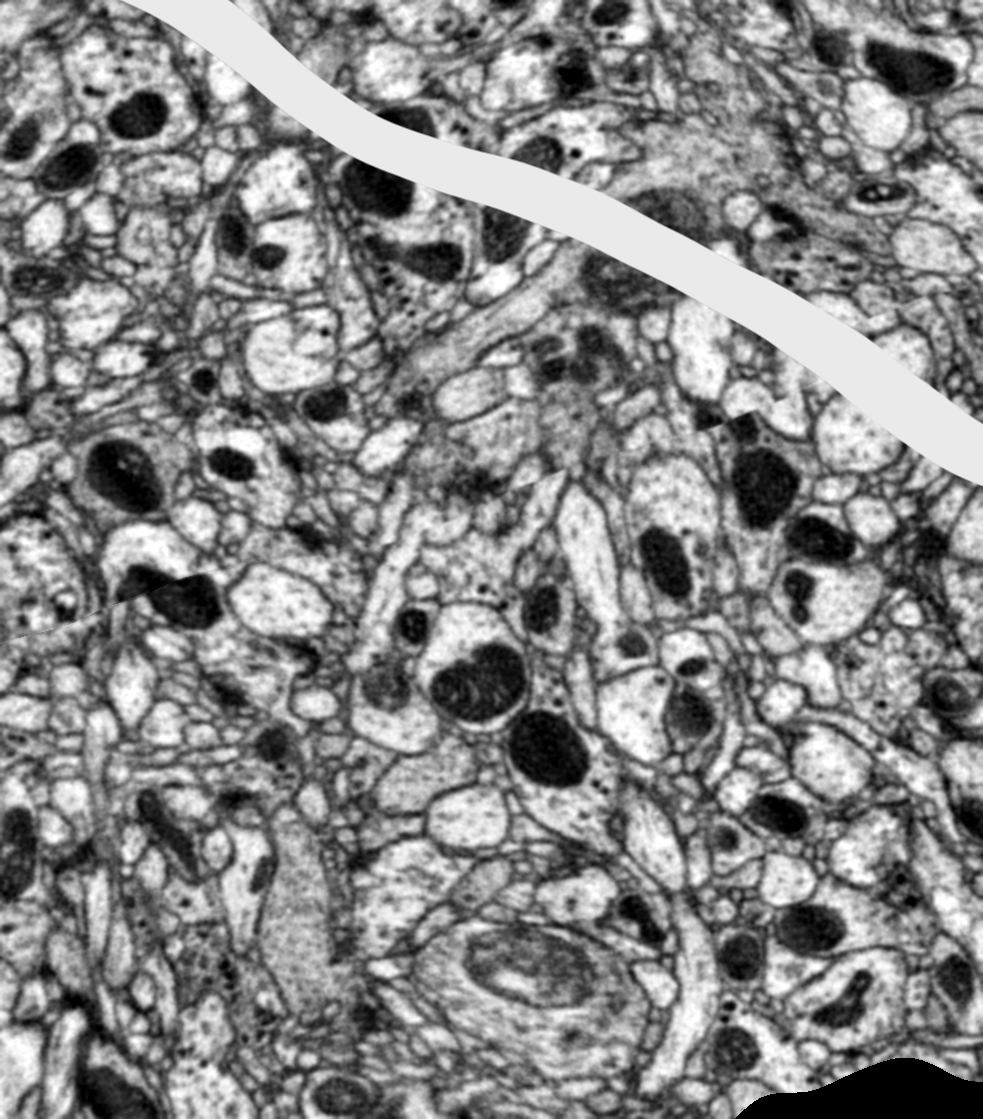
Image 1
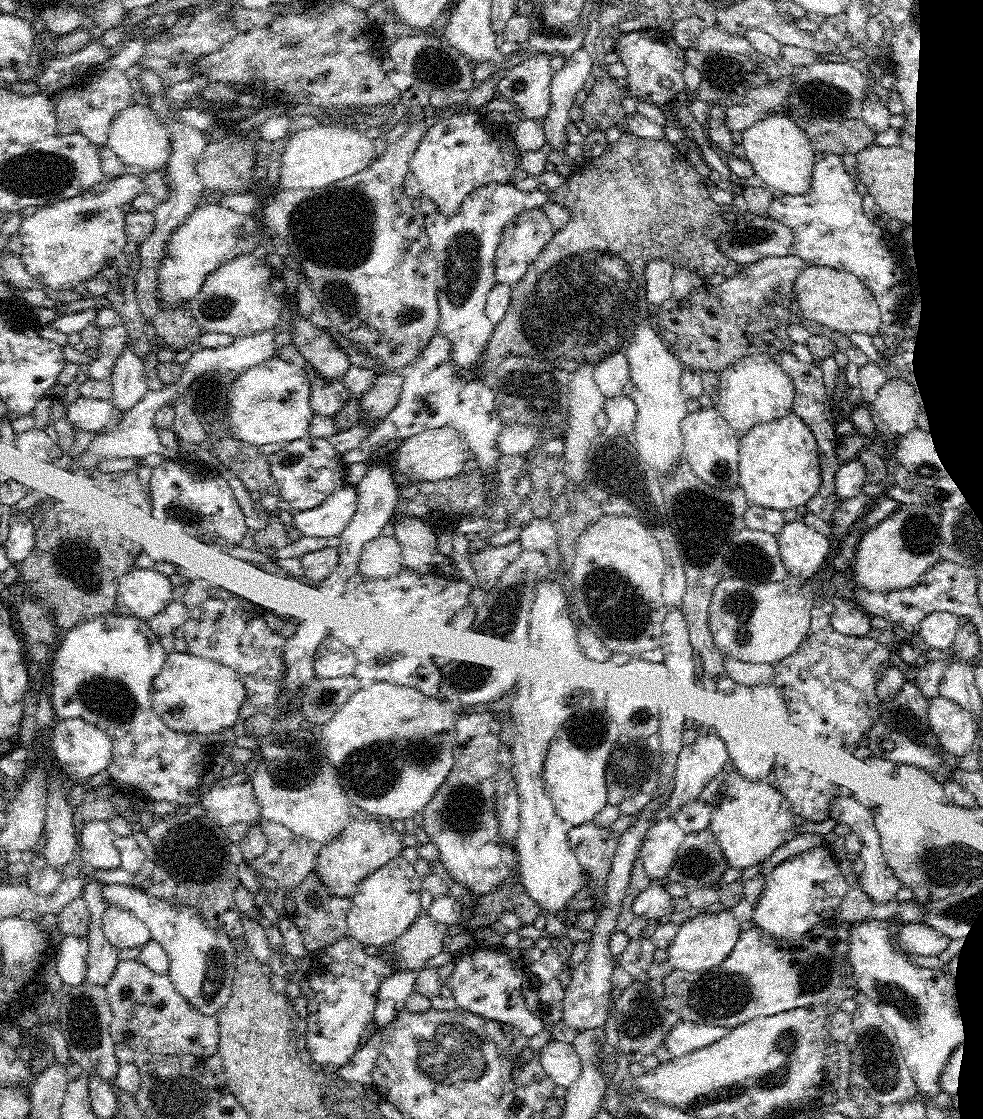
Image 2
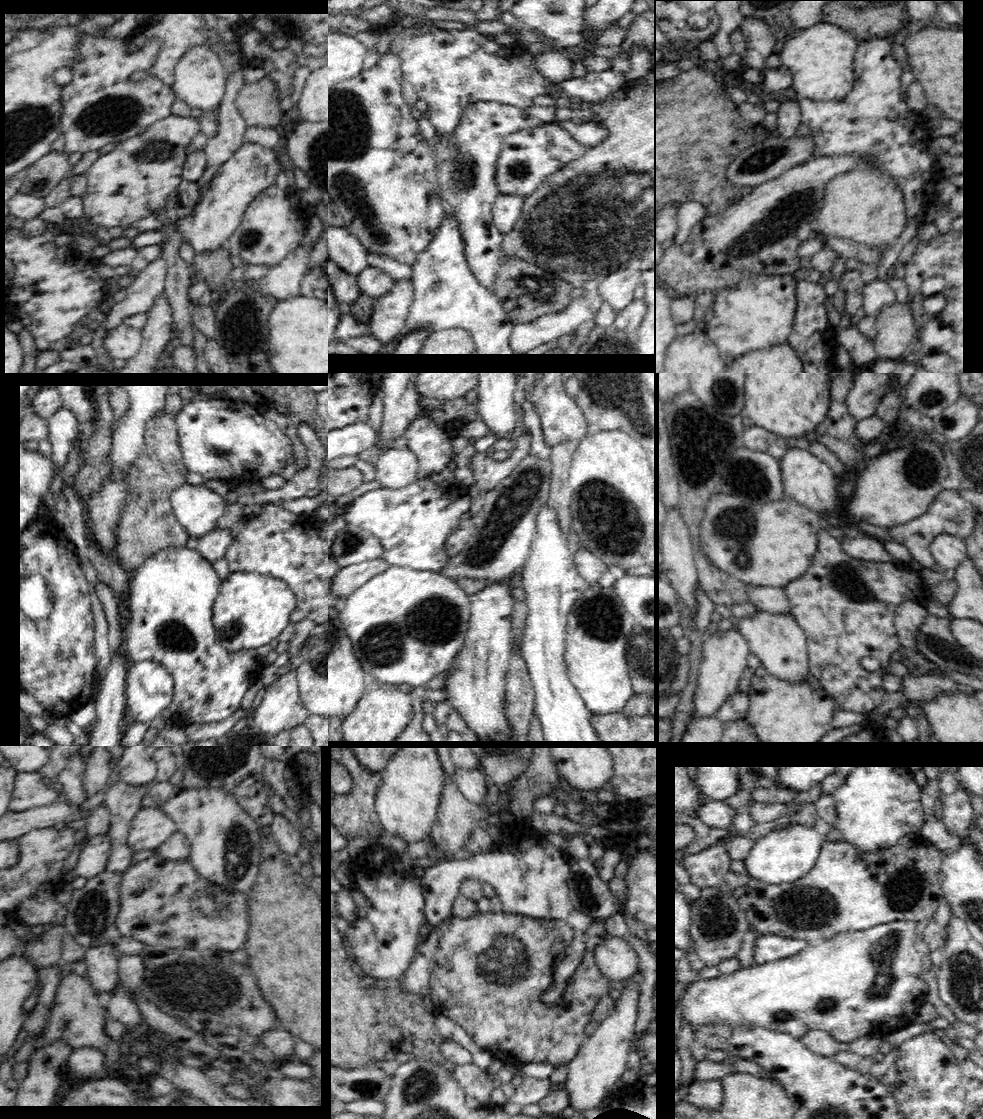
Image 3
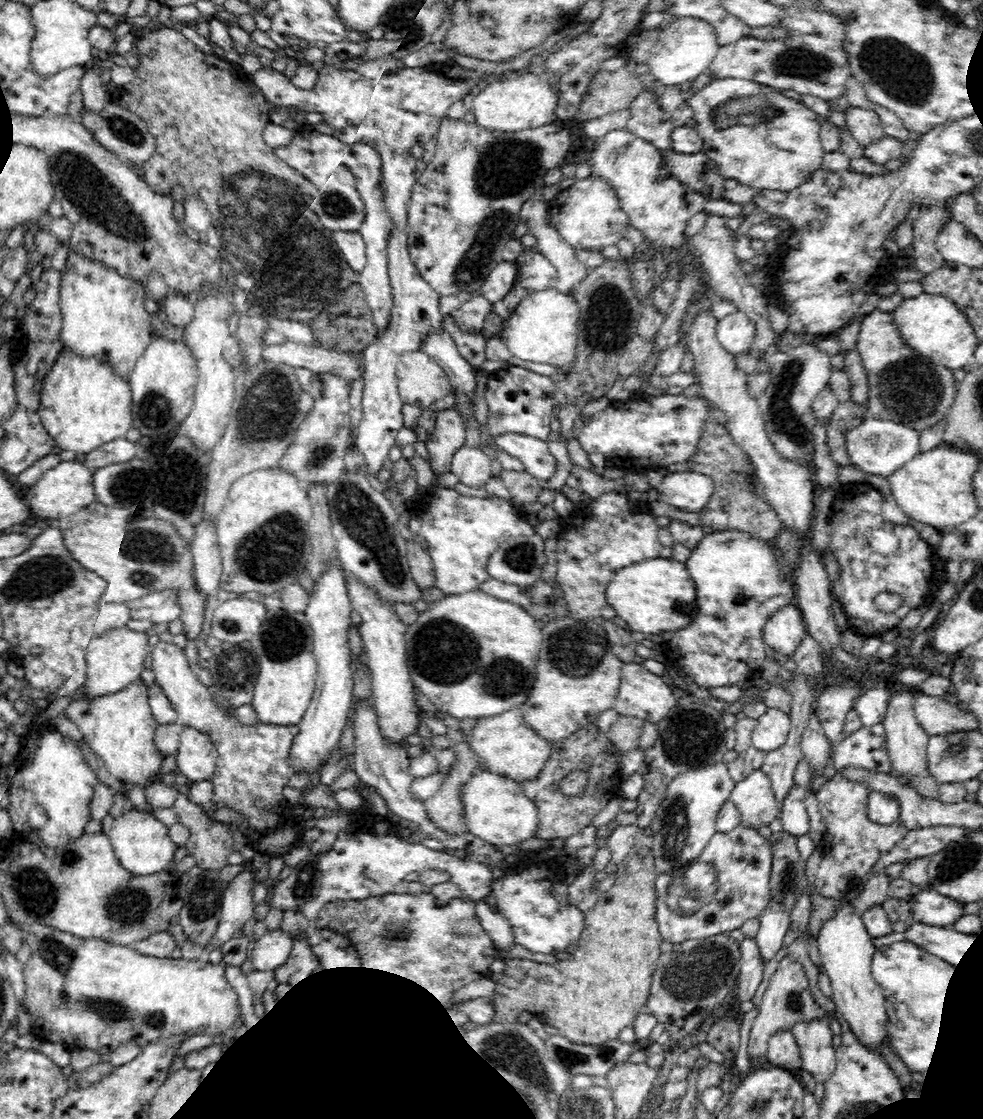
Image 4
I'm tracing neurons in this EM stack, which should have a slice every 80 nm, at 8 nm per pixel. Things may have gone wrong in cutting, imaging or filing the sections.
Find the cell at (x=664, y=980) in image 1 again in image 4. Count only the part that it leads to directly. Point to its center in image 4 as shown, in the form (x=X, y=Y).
(x=270, y=951)

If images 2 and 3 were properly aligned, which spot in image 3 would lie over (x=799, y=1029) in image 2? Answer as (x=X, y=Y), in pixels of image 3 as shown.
(x=893, y=945)

